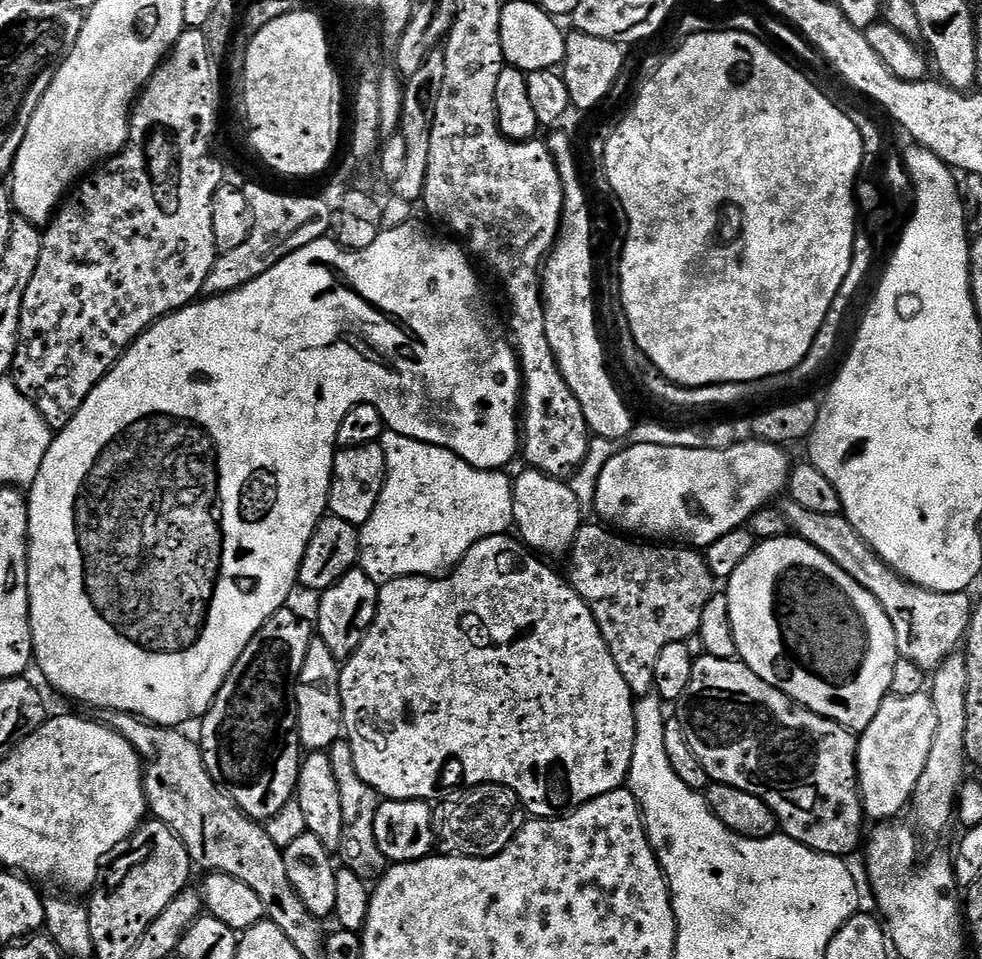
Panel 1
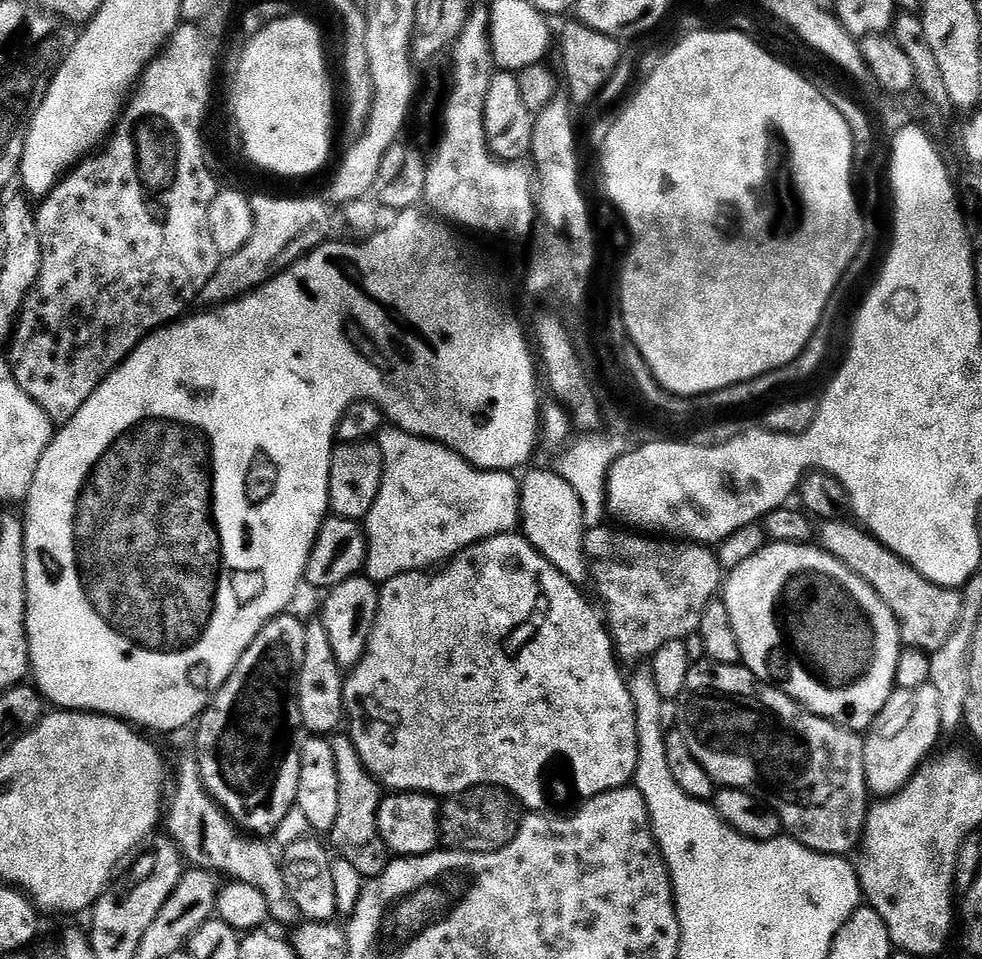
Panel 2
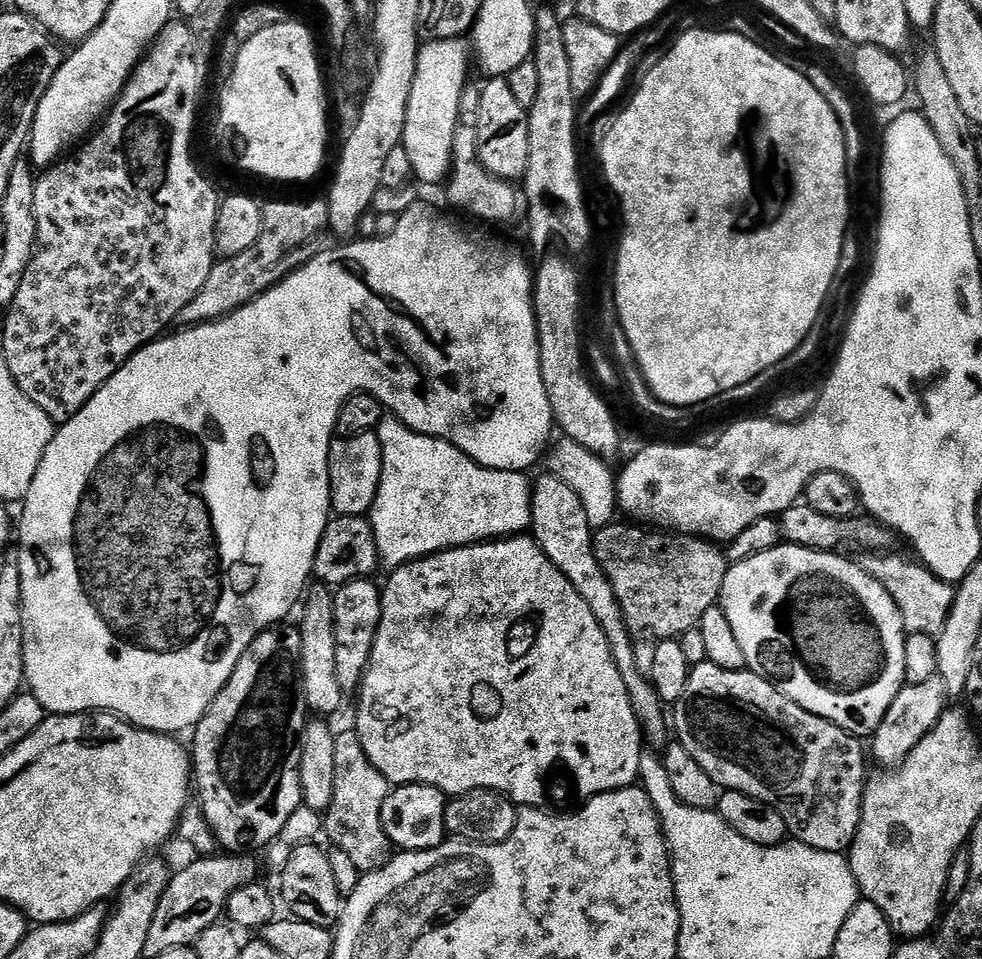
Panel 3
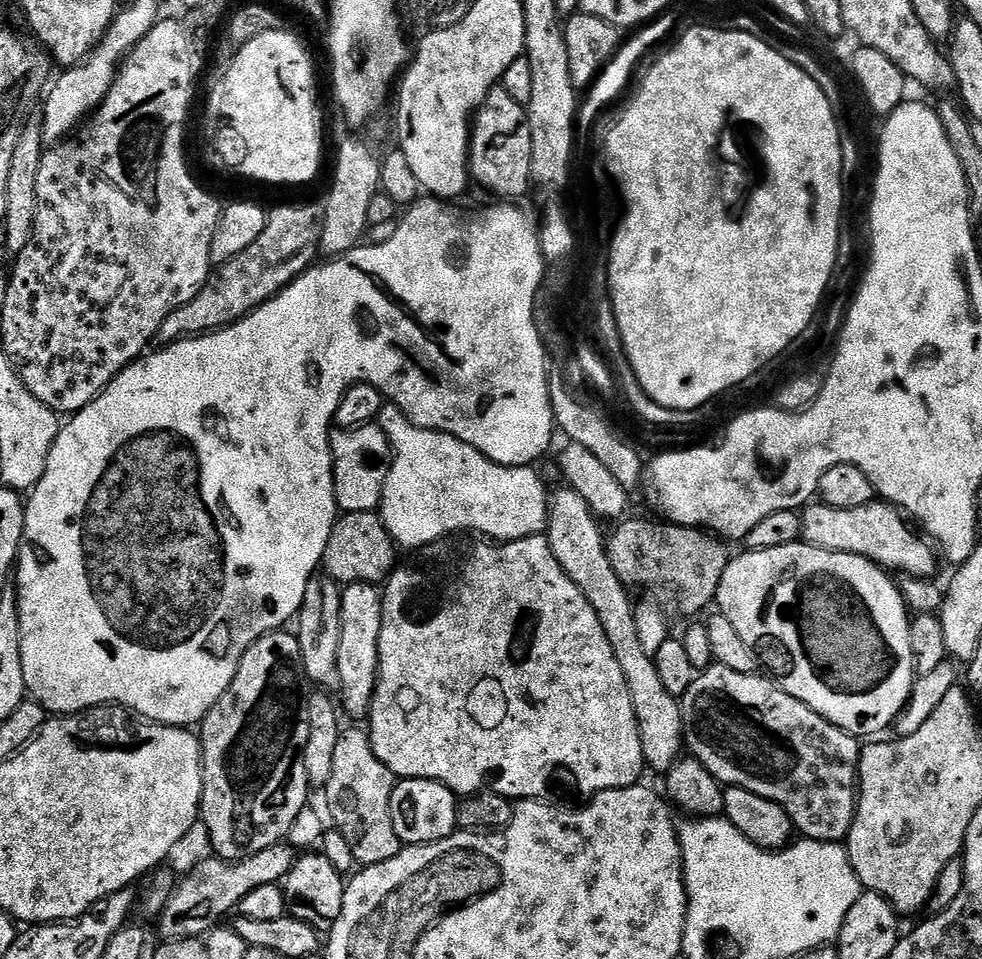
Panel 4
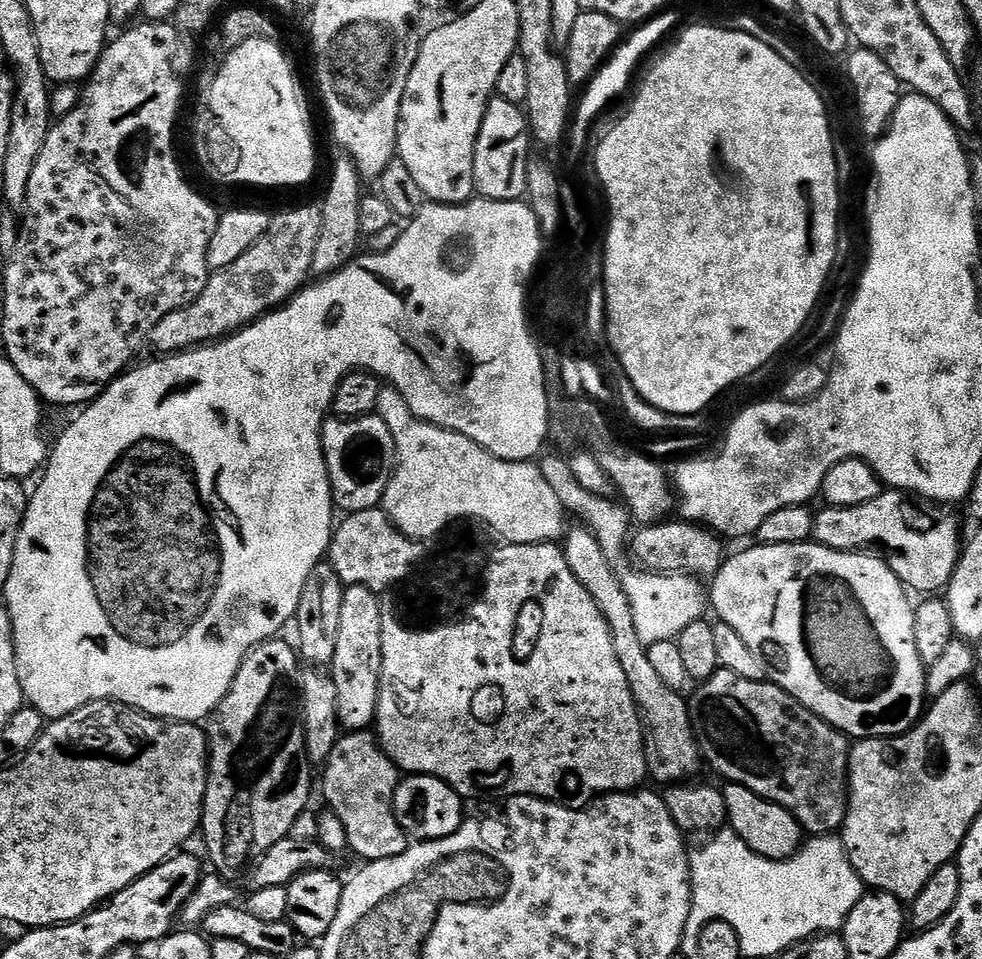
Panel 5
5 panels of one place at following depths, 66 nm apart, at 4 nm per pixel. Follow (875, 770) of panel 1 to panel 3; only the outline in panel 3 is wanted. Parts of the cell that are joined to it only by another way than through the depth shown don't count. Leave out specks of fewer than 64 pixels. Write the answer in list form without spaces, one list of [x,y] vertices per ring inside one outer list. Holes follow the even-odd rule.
[[[939,674],[926,682],[905,683],[898,698],[894,698],[890,710],[886,710],[886,718],[882,718],[878,730],[871,737],[871,755],[873,752],[884,766],[895,766],[903,762],[914,750],[914,746],[918,746],[918,742],[922,742],[922,738],[926,738],[926,734],[930,734],[932,727],[940,721],[940,715],[949,700],[948,691]]]

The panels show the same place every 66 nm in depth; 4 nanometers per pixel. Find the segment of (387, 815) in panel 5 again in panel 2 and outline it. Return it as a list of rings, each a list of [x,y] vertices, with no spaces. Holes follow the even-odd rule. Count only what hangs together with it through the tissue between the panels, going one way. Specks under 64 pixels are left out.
[[[336,734],[331,737],[336,769],[338,769],[338,822],[334,822],[330,839],[336,847],[335,855],[350,862],[358,874],[366,878],[381,876],[390,863],[390,853],[382,842],[378,830],[378,810],[382,799],[382,785],[362,762],[351,735]]]

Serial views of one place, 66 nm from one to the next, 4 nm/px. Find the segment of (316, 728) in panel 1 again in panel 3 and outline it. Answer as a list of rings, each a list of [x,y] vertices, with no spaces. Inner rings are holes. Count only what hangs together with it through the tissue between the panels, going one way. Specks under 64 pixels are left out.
[[[319,582],[313,583],[307,589],[304,604],[304,617],[298,621],[300,637],[302,638],[302,662],[300,663],[300,686],[304,690],[304,701],[308,703],[309,709],[321,717],[331,717],[331,712],[336,712],[343,706],[346,694],[342,686],[338,686],[338,666],[334,663],[334,592],[329,585]]]

